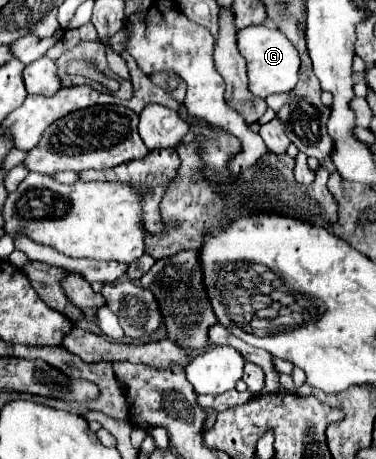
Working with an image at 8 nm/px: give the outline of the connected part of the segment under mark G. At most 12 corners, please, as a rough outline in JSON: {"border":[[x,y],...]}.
{"border":[[274,27],[240,29],[248,89],[266,99],[298,83],[300,57]]}

